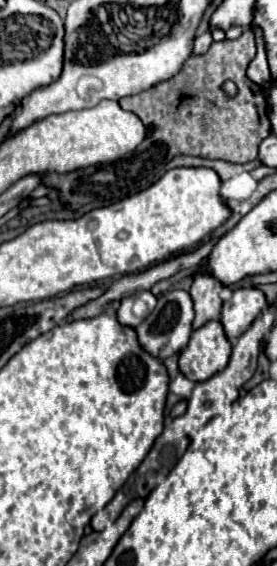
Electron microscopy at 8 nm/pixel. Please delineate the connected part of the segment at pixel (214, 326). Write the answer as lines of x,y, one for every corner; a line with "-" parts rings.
209,321
193,331
187,347
179,357
179,371
195,383
207,381
215,373
223,371
229,363
231,343
223,333
219,321

